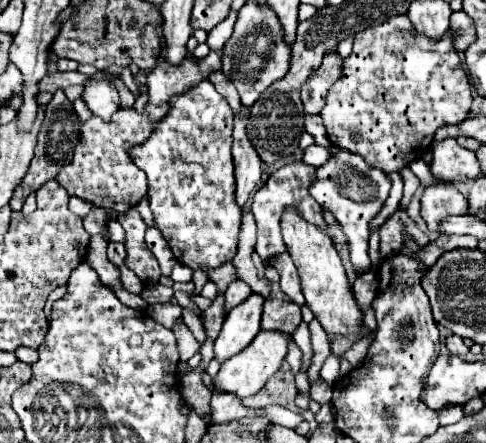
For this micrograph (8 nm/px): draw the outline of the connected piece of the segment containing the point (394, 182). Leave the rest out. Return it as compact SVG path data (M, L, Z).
M389 172L387 176L389 176L389 182L391 182L391 194L389 194L389 198L387 198L385 208L381 210L381 214L373 220L373 228L381 226L381 224L387 220L387 216L399 206L401 198L403 198L403 180L401 180L399 172Z

